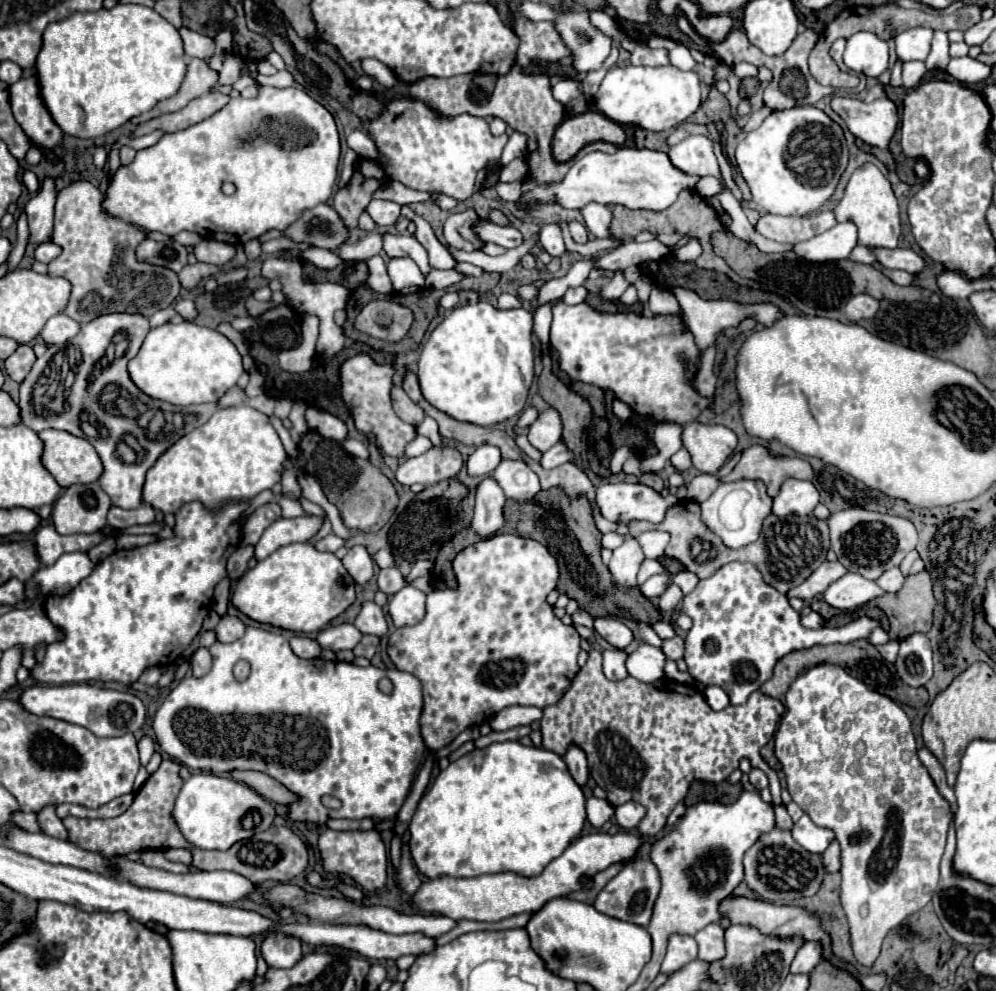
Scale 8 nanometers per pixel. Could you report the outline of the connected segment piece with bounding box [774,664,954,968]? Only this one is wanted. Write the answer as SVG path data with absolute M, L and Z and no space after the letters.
M836 664L814 666L814 668L806 670L804 674L800 674L790 684L790 688L786 692L786 712L784 712L782 720L780 720L780 726L778 726L776 734L774 734L774 754L780 760L782 770L786 774L786 786L788 786L788 792L790 792L792 800L812 818L814 824L830 828L836 834L836 840L840 842L840 860L842 860L842 868L840 868L840 874L842 874L840 902L842 902L842 908L844 908L848 924L850 924L854 956L864 968L872 968L872 964L876 962L876 958L880 954L882 940L886 938L886 934L892 928L896 928L898 924L902 924L910 914L918 912L920 908L924 908L932 900L932 892L936 890L936 884L938 884L938 866L940 866L940 860L942 860L942 854L944 854L948 828L950 828L950 824L954 820L950 804L940 796L934 780L928 774L928 770L918 760L916 740L914 740L914 734L912 734L912 728L910 728L910 718L906 716L906 712L896 702L892 702L890 698L886 698L886 696L878 694L876 690L868 688L864 682L856 680L842 666L836 666Z

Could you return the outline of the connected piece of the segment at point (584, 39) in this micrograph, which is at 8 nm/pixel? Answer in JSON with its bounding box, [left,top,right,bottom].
[556,10,612,72]

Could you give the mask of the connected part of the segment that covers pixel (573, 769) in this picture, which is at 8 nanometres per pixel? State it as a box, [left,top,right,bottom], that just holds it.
[564,746,588,786]

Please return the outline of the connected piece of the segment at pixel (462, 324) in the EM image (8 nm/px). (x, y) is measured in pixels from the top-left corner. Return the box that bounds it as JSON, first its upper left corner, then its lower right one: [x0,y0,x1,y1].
[418,302,534,426]

